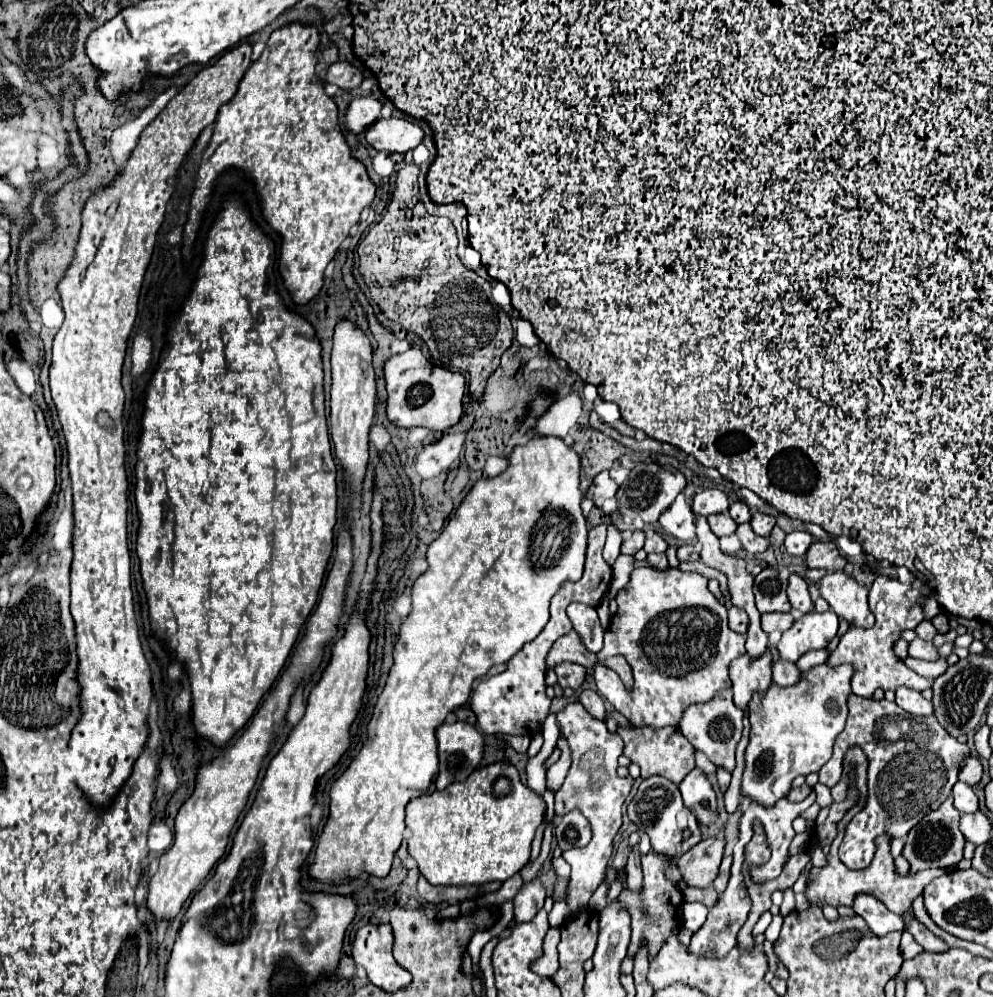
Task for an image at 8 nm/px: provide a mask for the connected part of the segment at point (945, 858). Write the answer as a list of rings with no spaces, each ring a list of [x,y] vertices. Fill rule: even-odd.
[[[949,797],[937,811],[925,815],[921,823],[909,831],[903,855],[911,863],[911,873],[917,873],[921,869],[931,869],[931,867],[953,867],[963,859],[965,837],[959,831],[959,817],[961,813],[953,807],[953,799]]]

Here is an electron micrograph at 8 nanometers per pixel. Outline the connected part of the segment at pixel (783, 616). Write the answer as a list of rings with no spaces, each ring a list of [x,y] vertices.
[[[767,613],[767,615],[761,617],[763,631],[765,631],[767,635],[771,635],[771,633],[775,633],[775,631],[777,631],[777,633],[787,631],[787,629],[793,625],[793,621],[795,621],[793,613]]]

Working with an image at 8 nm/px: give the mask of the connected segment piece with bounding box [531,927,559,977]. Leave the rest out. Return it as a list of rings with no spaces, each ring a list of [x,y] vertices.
[[[559,927],[547,931],[547,935],[543,939],[543,955],[539,959],[535,959],[535,963],[531,965],[531,971],[535,971],[537,975],[543,975],[543,977],[551,977],[559,969],[557,943],[559,943]]]

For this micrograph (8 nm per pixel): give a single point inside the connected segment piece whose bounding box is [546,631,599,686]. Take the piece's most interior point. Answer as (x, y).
(569, 648)

